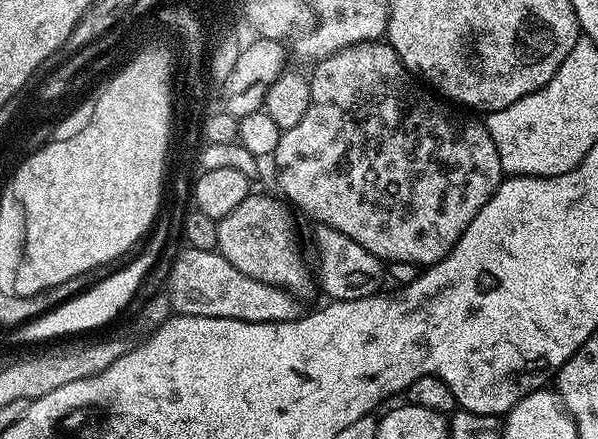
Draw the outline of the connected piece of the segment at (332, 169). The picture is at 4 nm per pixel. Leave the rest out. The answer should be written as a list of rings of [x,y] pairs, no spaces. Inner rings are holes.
[[[383,39],[346,46],[346,50],[338,50],[338,54],[330,54],[330,58],[319,61],[313,68],[316,69],[310,72],[308,82],[310,106],[306,110],[306,115],[302,117],[302,122],[298,122],[298,126],[290,126],[281,131],[280,141],[274,153],[276,180],[284,191],[283,199],[293,209],[301,208],[306,215],[313,216],[316,224],[325,224],[346,234],[346,238],[354,238],[358,246],[366,246],[366,250],[370,250],[370,254],[374,254],[379,260],[393,264],[410,262],[417,266],[427,266],[446,258],[446,254],[456,245],[466,226],[470,226],[474,214],[478,214],[478,210],[482,210],[482,206],[490,202],[494,190],[498,190],[500,181],[506,176],[502,170],[502,162],[498,158],[498,150],[494,146],[494,138],[490,138],[487,127],[481,121],[479,124],[476,120],[467,120],[466,117],[451,112],[456,110],[449,107],[443,99],[433,95],[431,91],[421,87],[400,61],[392,45]]]

